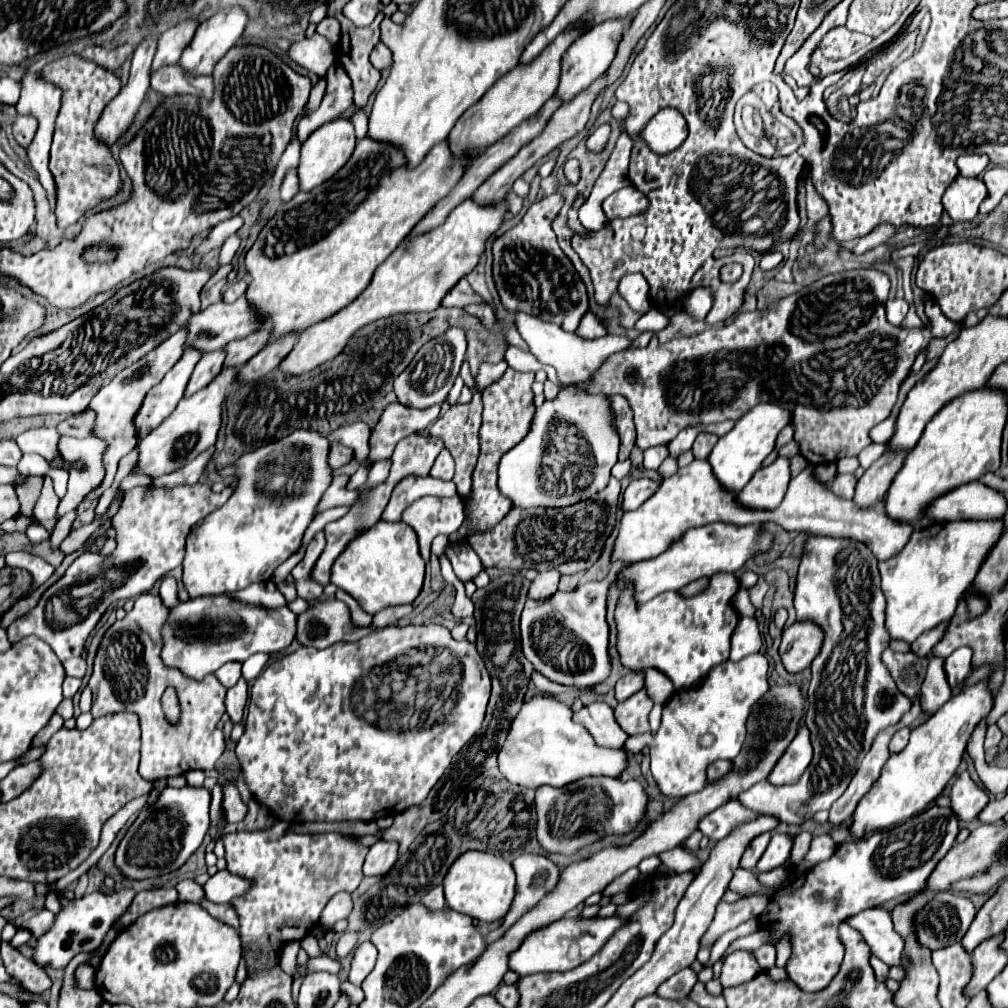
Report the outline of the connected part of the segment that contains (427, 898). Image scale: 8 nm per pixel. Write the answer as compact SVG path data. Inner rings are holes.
M435 886L431 888L427 894L423 894L421 898L421 904L429 910L441 910L445 906L445 898L443 898L443 888L441 886Z

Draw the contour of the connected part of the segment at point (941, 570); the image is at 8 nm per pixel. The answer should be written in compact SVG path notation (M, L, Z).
M997 520L935 522L925 530L915 530L909 544L897 556L879 562L881 588L887 598L887 632L891 638L911 644L923 632L951 620L959 596L973 582L983 556L987 556L1001 532L1003 522Z

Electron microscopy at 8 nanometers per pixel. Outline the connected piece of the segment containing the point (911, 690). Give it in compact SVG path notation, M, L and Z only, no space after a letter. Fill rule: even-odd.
M885 650L883 652L883 662L887 664L889 672L893 674L899 690L909 696L915 698L919 696L921 684L925 680L927 674L927 662L929 658L925 656L917 656L917 654L897 654L893 650Z

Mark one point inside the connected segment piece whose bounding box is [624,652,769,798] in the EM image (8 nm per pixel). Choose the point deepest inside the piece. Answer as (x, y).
(700, 725)

